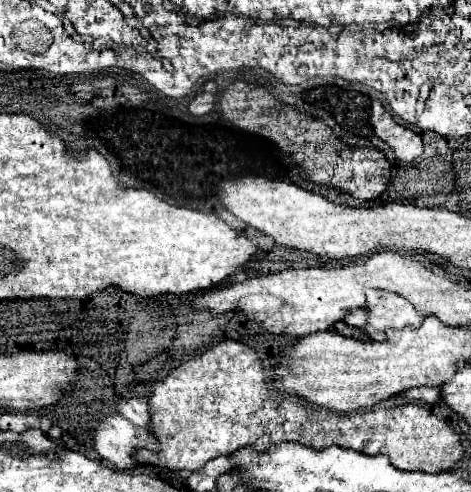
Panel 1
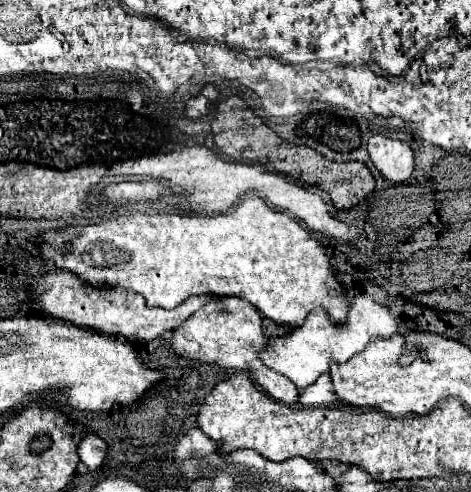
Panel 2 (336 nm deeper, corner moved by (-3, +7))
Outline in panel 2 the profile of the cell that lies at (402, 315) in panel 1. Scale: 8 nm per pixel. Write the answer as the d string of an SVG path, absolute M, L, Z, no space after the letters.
M359 294L353 298L349 314L347 314L347 322L341 328L329 320L329 316L323 308L315 308L311 312L311 316L307 316L303 326L293 328L293 332L285 334L285 336L269 338L267 346L259 352L259 358L263 364L267 364L267 368L289 378L297 388L307 388L321 374L327 372L329 360L347 362L349 358L353 358L355 354L365 350L371 336L385 338L385 336L395 334L397 330L399 330L399 324L385 306L377 304L367 294Z

